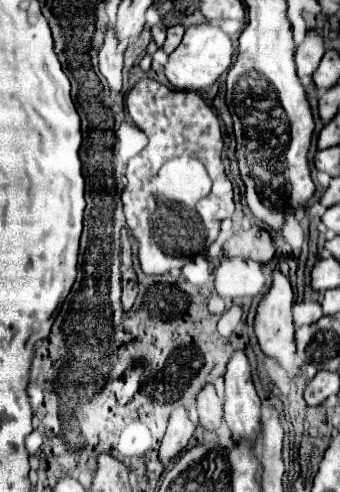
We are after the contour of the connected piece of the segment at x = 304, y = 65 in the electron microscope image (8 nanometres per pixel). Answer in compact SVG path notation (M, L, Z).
M308 32L302 46L296 48L296 68L298 74L312 76L316 72L316 66L320 66L320 60L324 56L324 42L314 32Z

